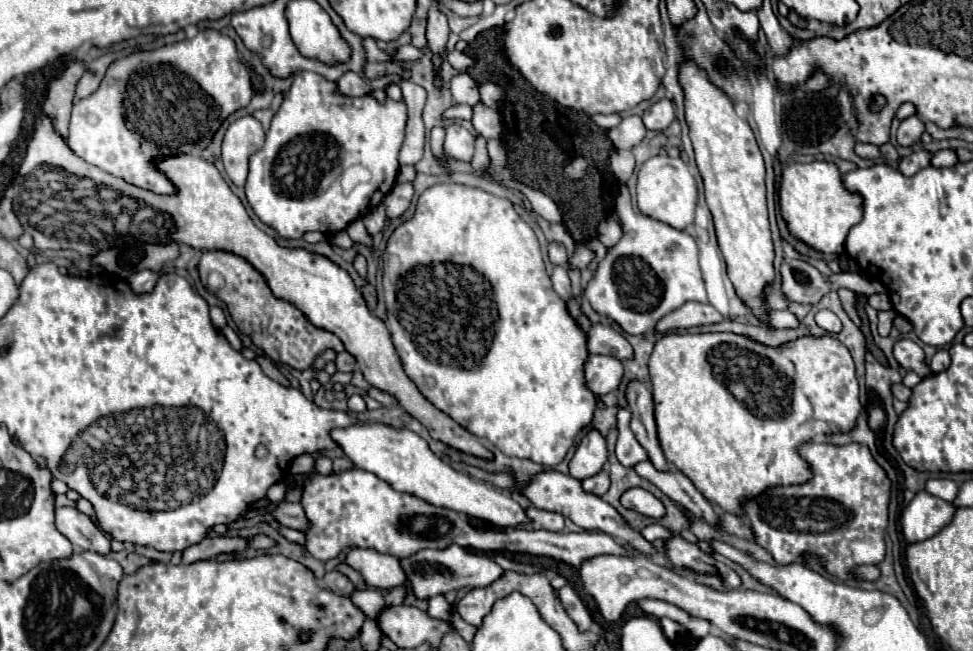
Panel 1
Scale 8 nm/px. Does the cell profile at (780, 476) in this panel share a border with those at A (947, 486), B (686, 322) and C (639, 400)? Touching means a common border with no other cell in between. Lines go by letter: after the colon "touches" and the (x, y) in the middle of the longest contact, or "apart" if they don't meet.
A: apart
B: touches (673, 331)
C: touches (655, 424)

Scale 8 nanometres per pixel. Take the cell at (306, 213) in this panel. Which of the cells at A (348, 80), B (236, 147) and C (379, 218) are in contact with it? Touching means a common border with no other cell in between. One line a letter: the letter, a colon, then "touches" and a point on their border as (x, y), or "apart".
A: touches (359, 96)
B: touches (253, 155)
C: touches (372, 207)

